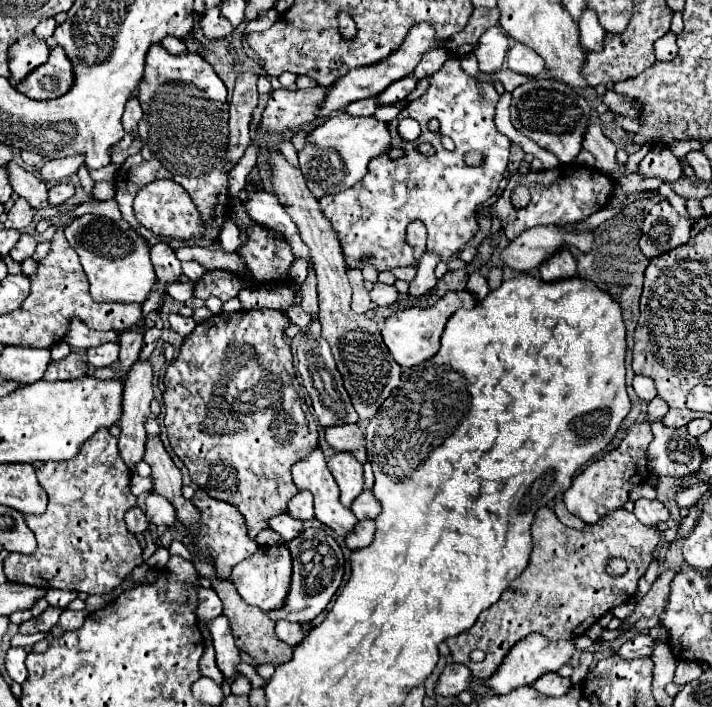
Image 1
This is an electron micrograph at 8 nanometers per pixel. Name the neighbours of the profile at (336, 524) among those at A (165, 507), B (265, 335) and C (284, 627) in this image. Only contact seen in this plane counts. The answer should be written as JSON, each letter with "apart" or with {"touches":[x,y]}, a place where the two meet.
{"A":"apart","B":{"touches":[292,467]},"C":"apart"}

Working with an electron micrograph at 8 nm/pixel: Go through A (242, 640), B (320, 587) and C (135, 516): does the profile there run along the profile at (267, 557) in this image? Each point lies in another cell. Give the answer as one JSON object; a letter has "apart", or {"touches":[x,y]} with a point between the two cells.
{"A":{"touches":[244,600]},"B":{"touches":[290,579]},"C":"apart"}

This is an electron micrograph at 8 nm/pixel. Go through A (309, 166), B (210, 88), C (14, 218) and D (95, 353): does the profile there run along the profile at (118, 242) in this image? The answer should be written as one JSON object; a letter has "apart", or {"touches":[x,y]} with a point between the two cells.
{"A":"apart","B":{"touches":[136,231]},"C":"apart","D":"apart"}

